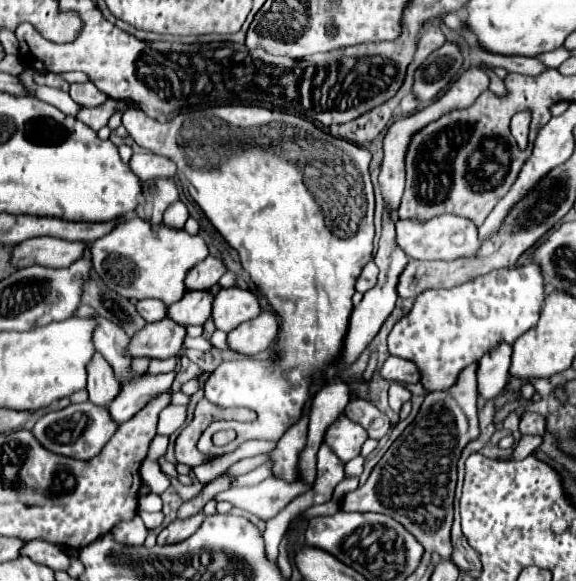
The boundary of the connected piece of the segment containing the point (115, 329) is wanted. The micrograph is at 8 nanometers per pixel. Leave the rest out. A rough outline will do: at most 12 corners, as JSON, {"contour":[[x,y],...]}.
{"contour":[[92,316],[94,346],[114,368],[118,382],[134,376],[124,352],[128,334]]}

